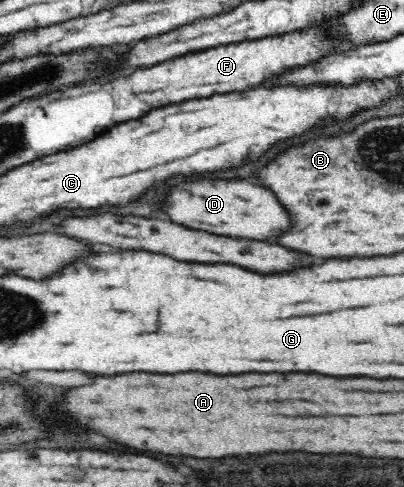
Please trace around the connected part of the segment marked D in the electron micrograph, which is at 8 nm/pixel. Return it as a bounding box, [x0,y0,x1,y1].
[165,180,291,240]

